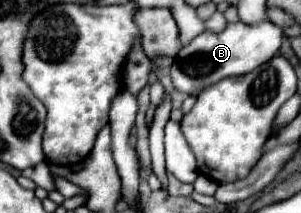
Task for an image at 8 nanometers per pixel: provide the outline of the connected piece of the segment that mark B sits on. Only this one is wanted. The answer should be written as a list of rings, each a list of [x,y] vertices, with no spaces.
[[[238,21],[238,23],[228,23],[228,27],[222,33],[204,31],[196,39],[192,39],[186,47],[182,47],[176,59],[172,61],[172,71],[170,71],[172,83],[178,91],[184,91],[188,95],[198,95],[204,87],[210,87],[210,83],[216,83],[224,77],[246,75],[248,71],[270,61],[278,53],[282,35],[284,31],[272,21],[264,21],[258,25],[246,25]]]

